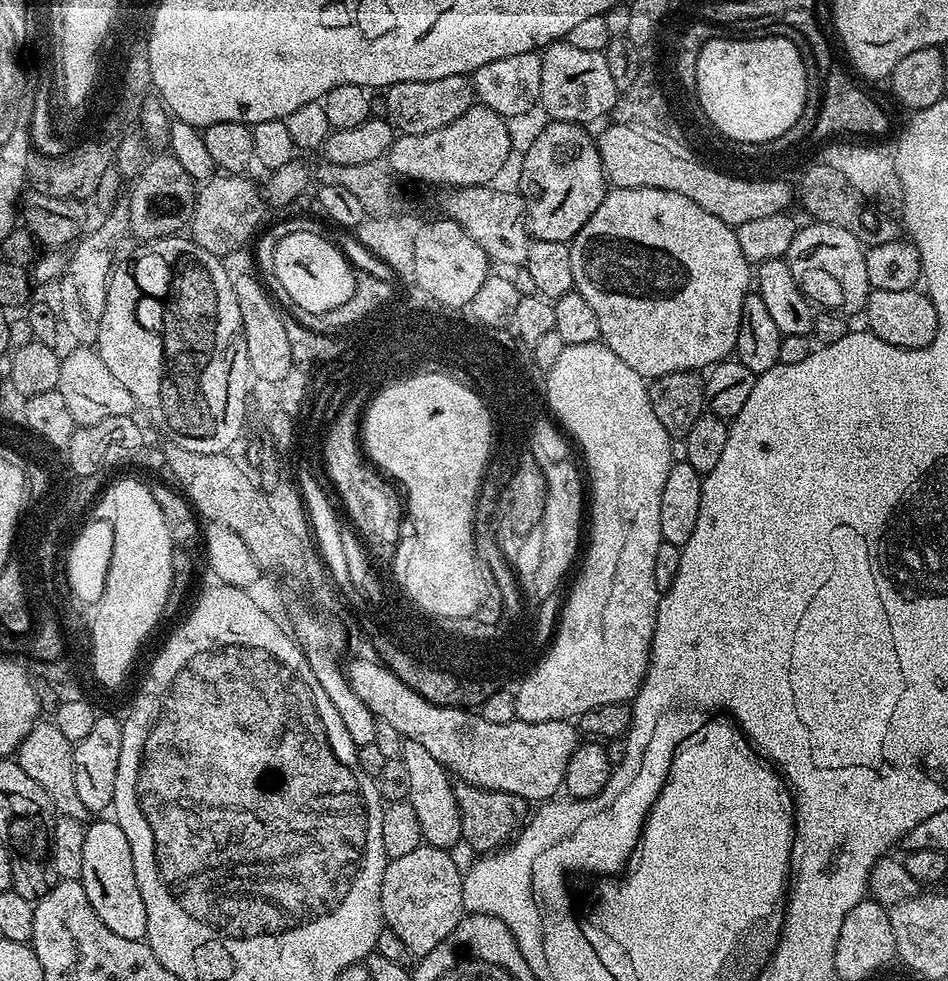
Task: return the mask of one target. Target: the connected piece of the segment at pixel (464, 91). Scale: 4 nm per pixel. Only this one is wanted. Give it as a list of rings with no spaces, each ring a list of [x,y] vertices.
[[[451,76],[450,78],[434,78],[430,82],[398,82],[383,93],[384,108],[387,119],[397,133],[405,136],[421,136],[430,134],[430,130],[442,130],[442,126],[450,126],[454,118],[462,118],[466,110],[474,107],[472,81],[468,76]]]

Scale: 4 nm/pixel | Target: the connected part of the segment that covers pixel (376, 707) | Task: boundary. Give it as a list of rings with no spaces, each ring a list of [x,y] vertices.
[[[360,656],[350,660],[346,671],[354,694],[366,702],[377,720],[390,722],[405,740],[419,742],[433,758],[438,758],[457,781],[486,790],[518,794],[529,802],[547,802],[559,793],[556,791],[564,788],[570,754],[574,754],[582,740],[572,720],[486,722],[486,718],[463,707],[444,708],[431,704],[406,686],[379,659],[367,660]]]

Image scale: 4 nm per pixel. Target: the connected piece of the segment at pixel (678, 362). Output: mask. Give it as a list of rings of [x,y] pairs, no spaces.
[[[612,188],[605,191],[602,206],[590,214],[590,222],[578,230],[578,234],[567,245],[570,250],[570,267],[574,270],[574,290],[586,298],[598,317],[600,340],[607,344],[630,370],[634,370],[645,378],[665,376],[671,372],[691,372],[708,370],[713,365],[729,359],[736,351],[738,342],[738,326],[742,322],[742,302],[750,295],[750,285],[754,280],[754,272],[746,254],[742,254],[742,246],[738,246],[736,229],[731,224],[722,222],[722,218],[714,218],[714,214],[706,214],[702,206],[690,202],[690,198],[682,198],[682,194],[674,194],[670,190],[654,190],[653,188]]]

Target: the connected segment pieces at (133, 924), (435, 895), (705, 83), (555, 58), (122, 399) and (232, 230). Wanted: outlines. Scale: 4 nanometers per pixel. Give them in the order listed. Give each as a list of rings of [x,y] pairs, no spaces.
[[[96,818],[85,827],[79,882],[86,890],[86,898],[90,898],[90,906],[94,906],[94,914],[98,914],[102,922],[106,922],[106,930],[114,930],[114,934],[121,938],[145,939],[146,906],[142,902],[142,890],[138,890],[138,878],[134,878],[134,858],[130,854],[130,842],[126,842],[126,834],[122,834],[122,826],[118,826],[115,819]]]
[[[420,843],[410,854],[388,861],[382,874],[382,914],[387,931],[398,934],[406,950],[419,958],[446,942],[466,913],[462,902],[462,868],[446,848]]]
[[[766,37],[761,40],[745,38],[715,38],[711,46],[699,56],[700,93],[704,96],[704,109],[712,115],[711,127],[719,135],[738,143],[770,143],[790,130],[802,114],[806,104],[807,67],[794,42],[786,38]]]
[[[567,40],[556,41],[543,49],[538,104],[548,116],[547,119],[584,126],[602,116],[607,117],[616,100],[617,87],[614,86],[614,78],[611,77],[610,66],[607,65],[603,52],[575,49]]]
[[[76,346],[73,352],[61,359],[61,376],[58,391],[66,398],[66,407],[70,409],[70,418],[77,426],[102,422],[102,418],[132,416],[137,411],[136,399],[110,374],[106,362],[102,362],[100,353],[92,346]]]
[[[217,174],[197,191],[196,205],[190,221],[191,239],[202,250],[225,258],[234,251],[245,247],[248,239],[256,232],[260,219],[266,211],[261,189],[244,174]]]

